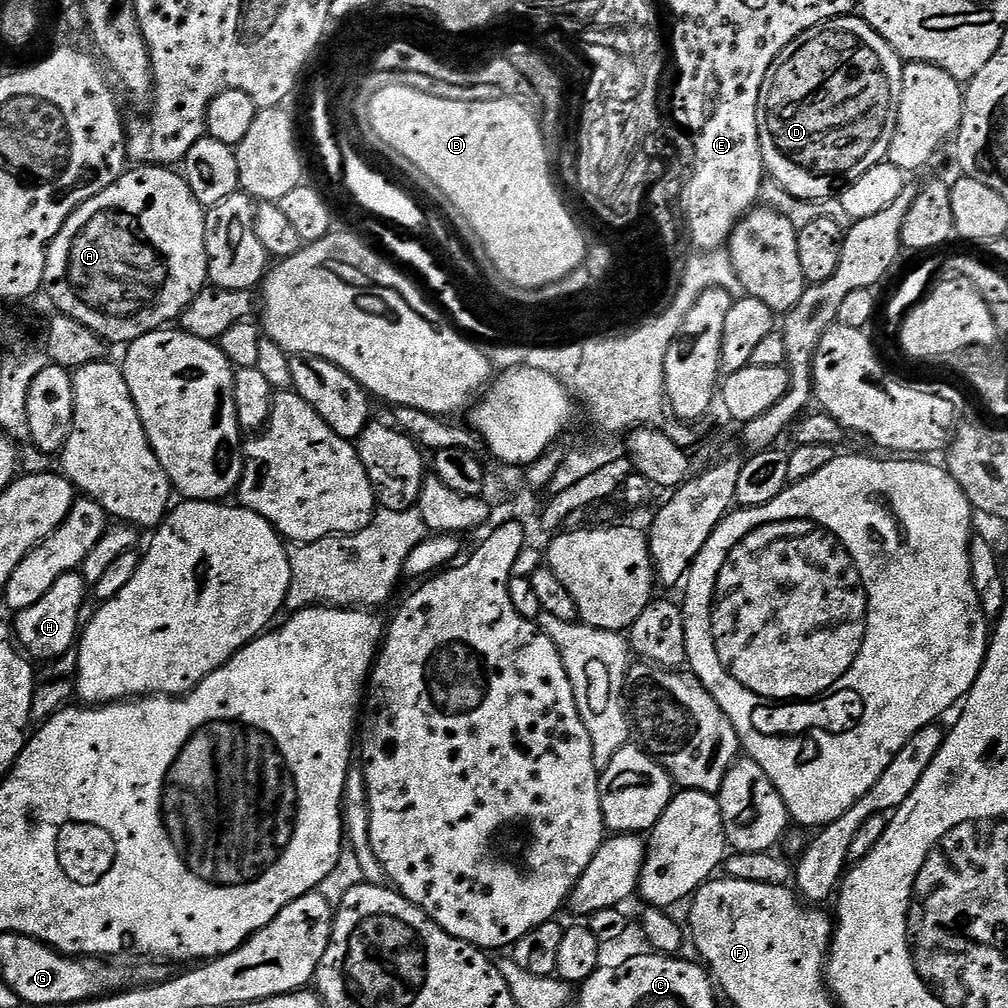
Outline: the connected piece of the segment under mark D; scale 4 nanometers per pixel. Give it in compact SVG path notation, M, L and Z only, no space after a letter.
M856 14L840 16L837 20L828 20L825 24L806 30L801 36L794 38L794 42L790 42L790 46L786 46L786 50L782 50L782 54L778 54L778 58L774 58L758 98L758 130L760 131L762 158L767 175L780 184L786 192L800 200L823 201L839 197L844 189L854 182L858 182L858 178L862 178L862 174L866 174L866 170L870 170L870 166L885 163L896 129L898 82L904 73L904 65L905 61L902 57L863 18Z

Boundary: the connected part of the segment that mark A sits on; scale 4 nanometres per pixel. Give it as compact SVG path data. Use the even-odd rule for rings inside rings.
M168 166L133 167L131 170L125 171L124 175L119 176L106 190L102 190L102 194L90 198L81 208L74 210L74 214L70 214L70 218L62 226L59 234L53 238L51 246L48 247L43 291L48 292L53 306L56 307L55 311L59 315L69 316L82 322L82 326L97 332L109 345L127 346L133 340L179 321L180 315L188 309L190 302L194 302L194 298L198 298L200 291L209 283L205 215L204 205L198 202L198 198L194 198L190 186L179 171Z

